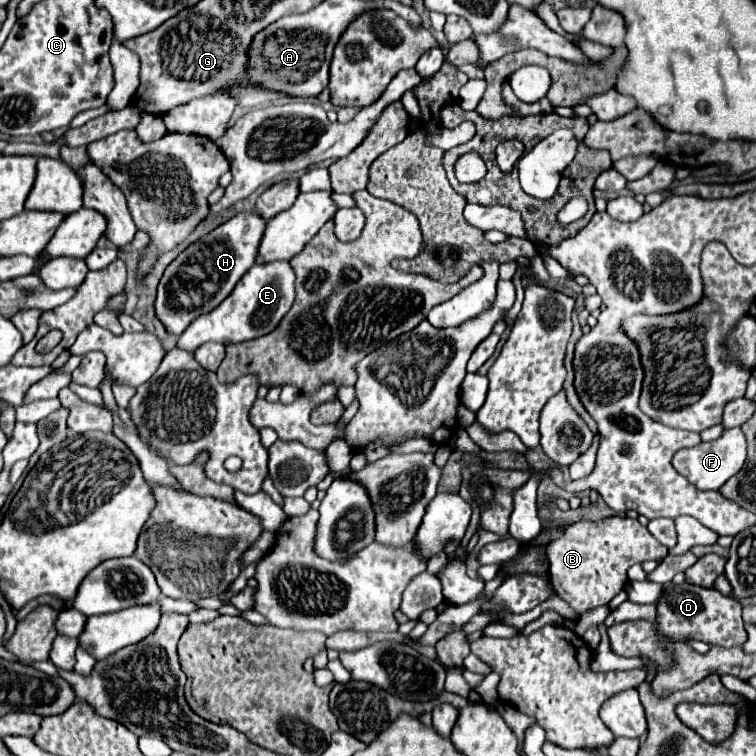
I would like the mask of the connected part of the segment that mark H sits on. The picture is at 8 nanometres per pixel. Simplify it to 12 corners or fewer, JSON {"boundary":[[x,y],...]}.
{"boundary":[[240,212],[166,268],[170,334],[212,312],[256,264],[266,220]]}

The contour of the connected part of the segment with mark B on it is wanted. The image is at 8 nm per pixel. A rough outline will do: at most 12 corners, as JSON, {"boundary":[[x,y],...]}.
{"boundary":[[638,520],[568,526],[550,582],[584,612],[608,604],[632,564],[668,554]]}

